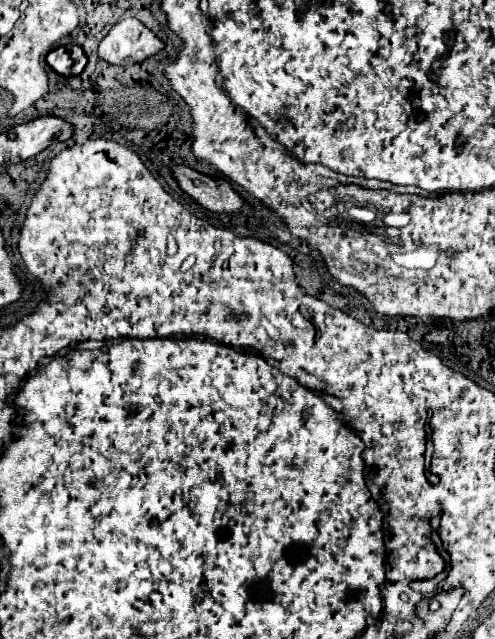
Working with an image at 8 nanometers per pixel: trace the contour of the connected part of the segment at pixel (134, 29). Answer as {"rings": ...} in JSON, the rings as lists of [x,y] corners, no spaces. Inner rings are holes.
{"rings":[[[136,17],[118,21],[98,45],[98,57],[110,65],[130,67],[160,53],[164,43]]]}

